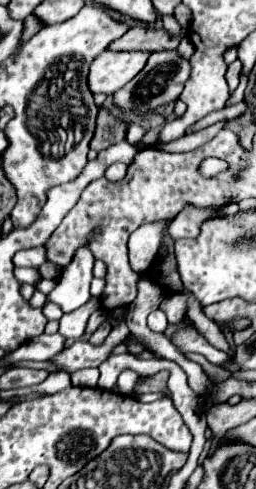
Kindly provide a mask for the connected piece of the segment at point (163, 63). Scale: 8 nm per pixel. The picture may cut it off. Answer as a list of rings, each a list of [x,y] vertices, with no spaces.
[[[157,51],[157,53],[151,53],[143,71],[139,75],[135,75],[123,89],[119,89],[113,95],[113,99],[121,109],[133,111],[135,115],[145,115],[151,109],[157,109],[169,101],[179,99],[189,75],[191,75],[189,59],[181,57],[177,51]]]

